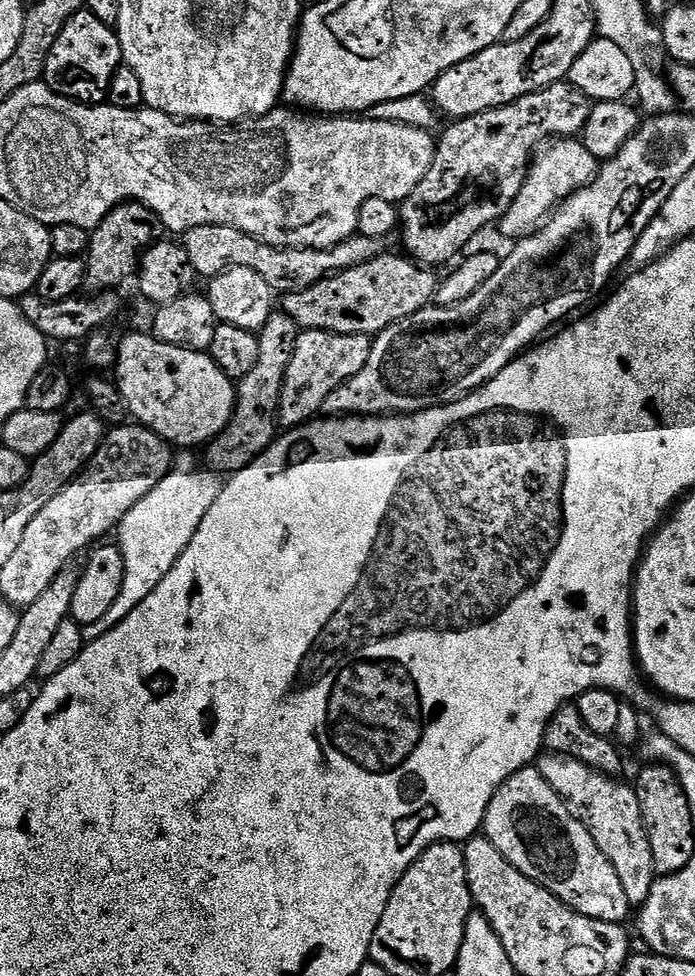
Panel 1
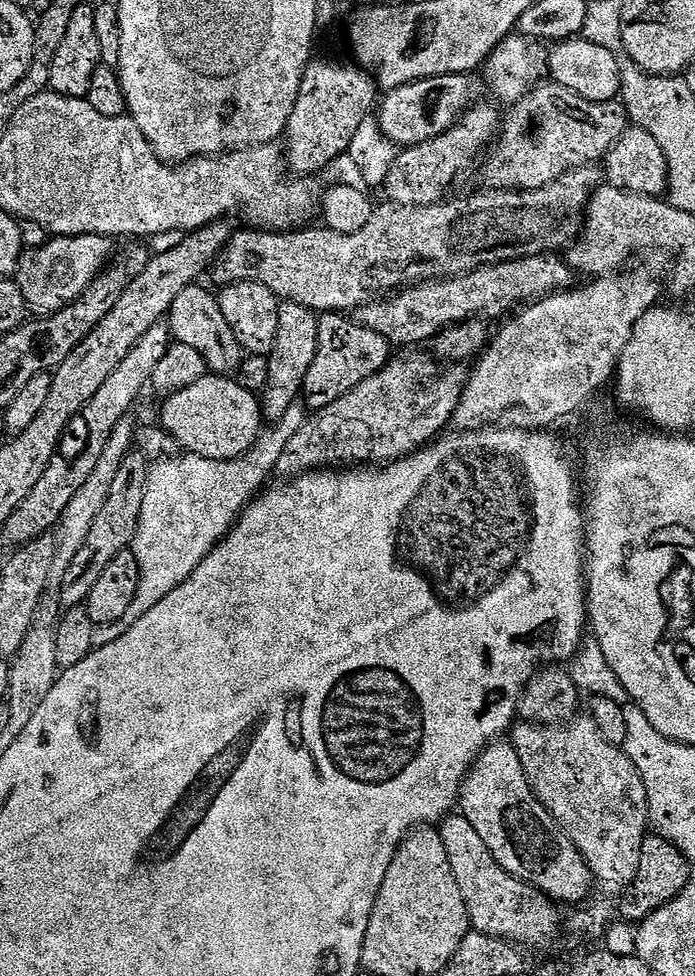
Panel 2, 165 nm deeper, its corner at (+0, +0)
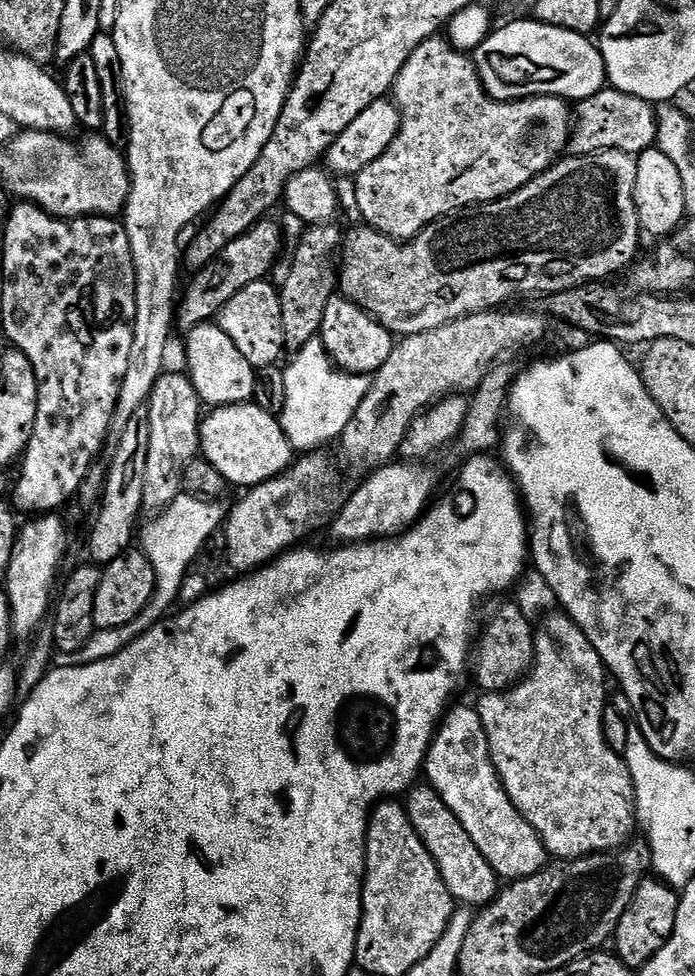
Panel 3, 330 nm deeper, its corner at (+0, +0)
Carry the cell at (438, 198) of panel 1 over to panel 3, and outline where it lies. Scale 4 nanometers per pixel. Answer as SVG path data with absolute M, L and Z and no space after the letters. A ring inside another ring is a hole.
M606 86L589 100L579 101L574 108L574 127L570 132L570 148L577 156L618 150L639 154L657 143L657 109L649 101L634 98Z

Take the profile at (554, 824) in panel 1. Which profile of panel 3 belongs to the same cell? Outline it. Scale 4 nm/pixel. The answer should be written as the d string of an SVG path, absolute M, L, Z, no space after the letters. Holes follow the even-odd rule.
M449 707L432 737L423 775L428 775L427 783L450 806L458 822L466 826L466 834L474 838L474 846L482 850L497 876L508 882L532 876L546 867L550 854L544 849L538 830L526 822L502 786L488 753L488 739L479 711L475 707L456 707Z

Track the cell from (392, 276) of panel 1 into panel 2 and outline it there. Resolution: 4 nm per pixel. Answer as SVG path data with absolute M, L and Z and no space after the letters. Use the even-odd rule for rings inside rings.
M543 252L510 262L487 264L485 268L465 272L462 276L450 276L401 288L395 294L377 298L355 309L354 319L357 324L374 330L374 334L382 334L389 345L420 346L423 340L431 341L452 325L490 316L507 317L511 308L519 309L571 289L577 283L576 279L577 273L563 255Z

